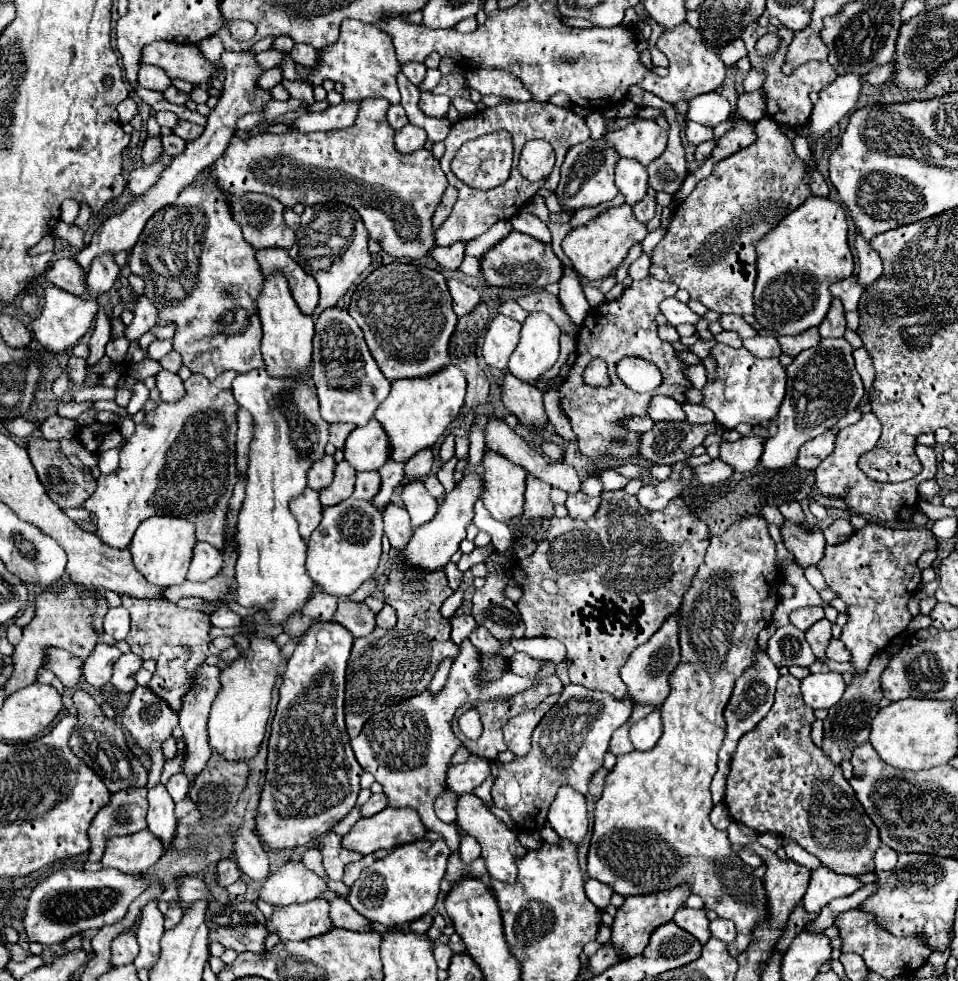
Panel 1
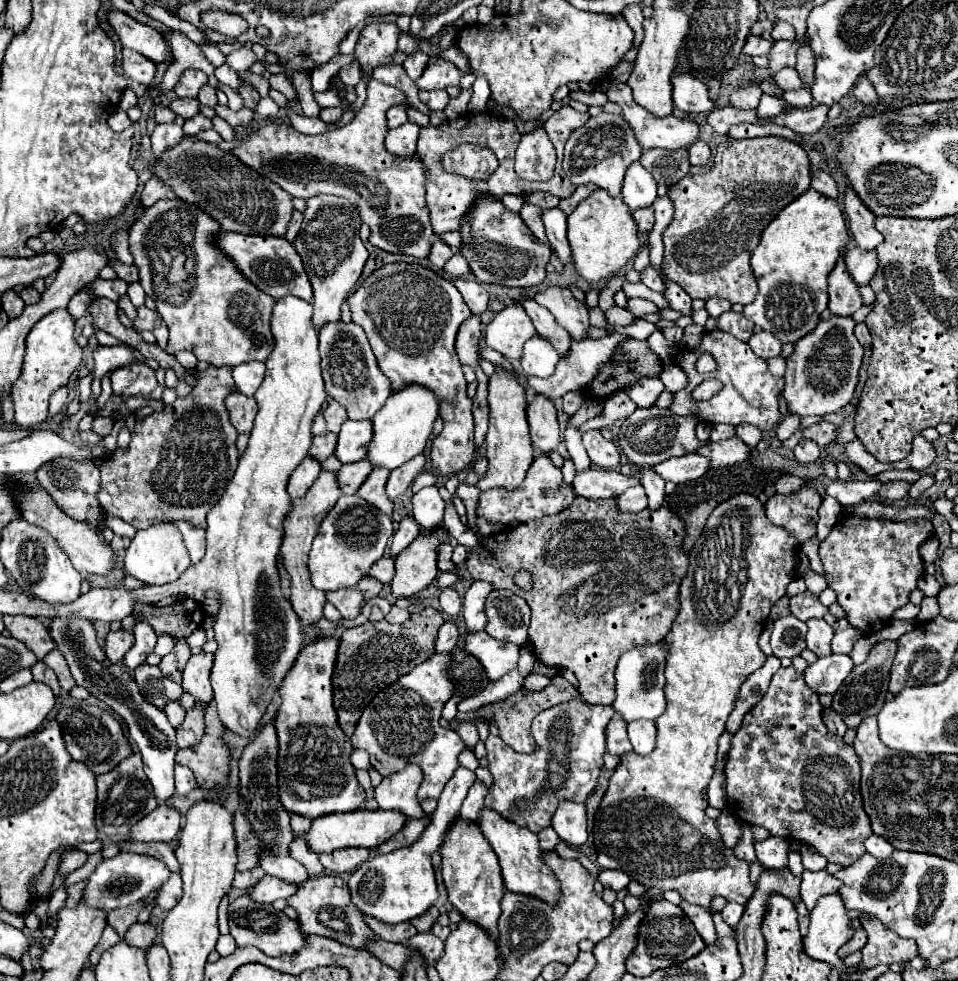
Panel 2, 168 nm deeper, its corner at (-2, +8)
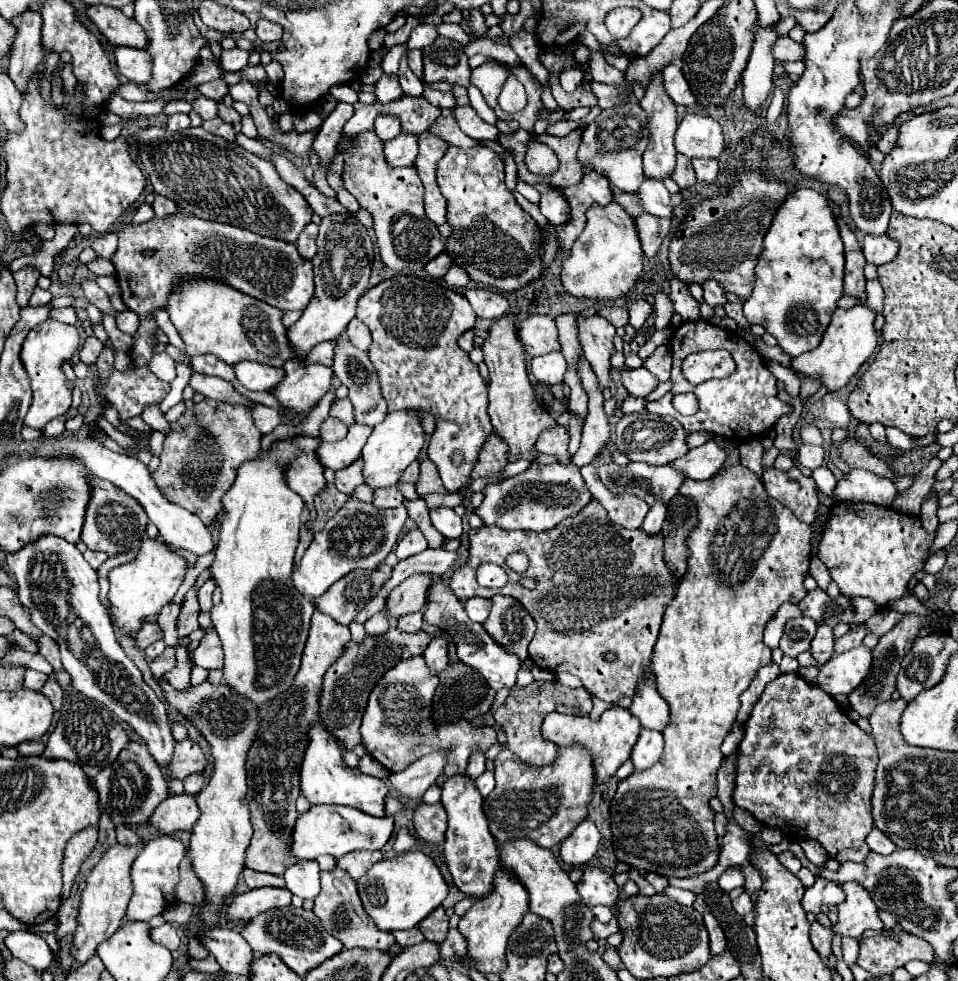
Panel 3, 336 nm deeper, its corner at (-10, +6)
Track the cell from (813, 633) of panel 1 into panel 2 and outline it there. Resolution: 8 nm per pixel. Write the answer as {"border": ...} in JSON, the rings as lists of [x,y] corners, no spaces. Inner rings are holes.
{"border":[[[810,619],[806,621],[808,635],[806,635],[806,647],[816,653],[818,657],[830,655],[830,641],[834,635],[834,629],[824,619]]]}

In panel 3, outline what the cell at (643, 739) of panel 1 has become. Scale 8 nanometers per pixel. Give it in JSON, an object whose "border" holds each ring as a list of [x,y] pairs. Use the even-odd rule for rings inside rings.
{"border":[[[642,729],[638,743],[632,749],[632,763],[636,769],[648,769],[652,767],[664,749],[664,737],[660,731],[652,731],[652,729]]]}

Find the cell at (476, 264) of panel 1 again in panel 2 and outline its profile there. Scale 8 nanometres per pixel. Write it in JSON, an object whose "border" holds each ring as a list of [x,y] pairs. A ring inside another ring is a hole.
{"border":[[[454,253],[454,255],[452,255],[452,259],[446,263],[444,271],[446,271],[448,275],[456,277],[456,279],[470,275],[470,267],[466,267],[466,259],[464,259],[462,255],[458,255],[458,253]]]}

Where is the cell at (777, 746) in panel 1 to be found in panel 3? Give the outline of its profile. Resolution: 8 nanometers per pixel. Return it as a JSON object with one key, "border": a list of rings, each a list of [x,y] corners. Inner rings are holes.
{"border":[[[784,673],[778,679],[774,679],[764,693],[760,695],[760,699],[756,701],[750,719],[744,725],[744,739],[738,747],[738,765],[736,765],[736,787],[734,787],[734,803],[746,811],[752,813],[752,817],[756,821],[760,821],[766,827],[774,827],[780,829],[784,835],[790,835],[790,839],[814,839],[818,841],[832,859],[836,859],[840,865],[846,861],[854,861],[860,863],[862,859],[866,859],[866,855],[870,853],[870,847],[866,845],[866,837],[870,833],[870,829],[874,827],[872,823],[872,787],[874,787],[874,771],[876,771],[876,763],[878,763],[878,753],[876,753],[876,745],[872,735],[864,733],[856,723],[852,723],[834,703],[834,699],[830,695],[826,695],[818,685],[812,685],[808,681],[804,681],[798,673]]]}

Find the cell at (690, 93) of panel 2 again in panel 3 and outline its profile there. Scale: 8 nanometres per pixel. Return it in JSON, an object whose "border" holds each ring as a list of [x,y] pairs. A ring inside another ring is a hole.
{"border":[[[678,61],[666,65],[662,75],[664,75],[664,89],[676,105],[684,105],[684,107],[694,107],[696,105],[694,93],[690,93],[690,85],[684,79],[682,65]]]}

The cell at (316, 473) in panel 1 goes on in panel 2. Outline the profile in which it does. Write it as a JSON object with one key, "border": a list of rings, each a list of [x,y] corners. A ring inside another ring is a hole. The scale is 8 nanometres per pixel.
{"border":[[[326,431],[326,433],[314,437],[312,447],[310,447],[310,455],[322,463],[330,455],[334,455],[334,447],[336,447],[336,435],[330,433],[330,431]]]}

